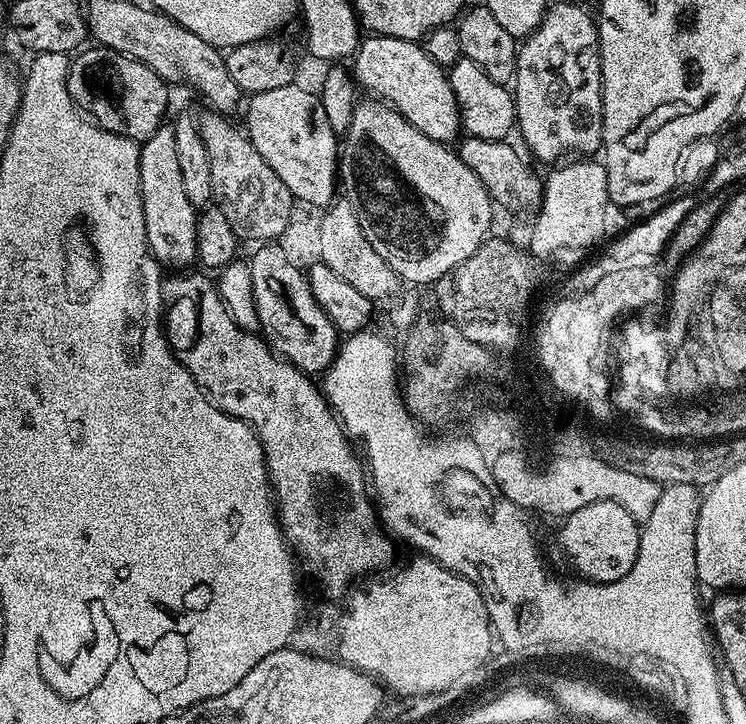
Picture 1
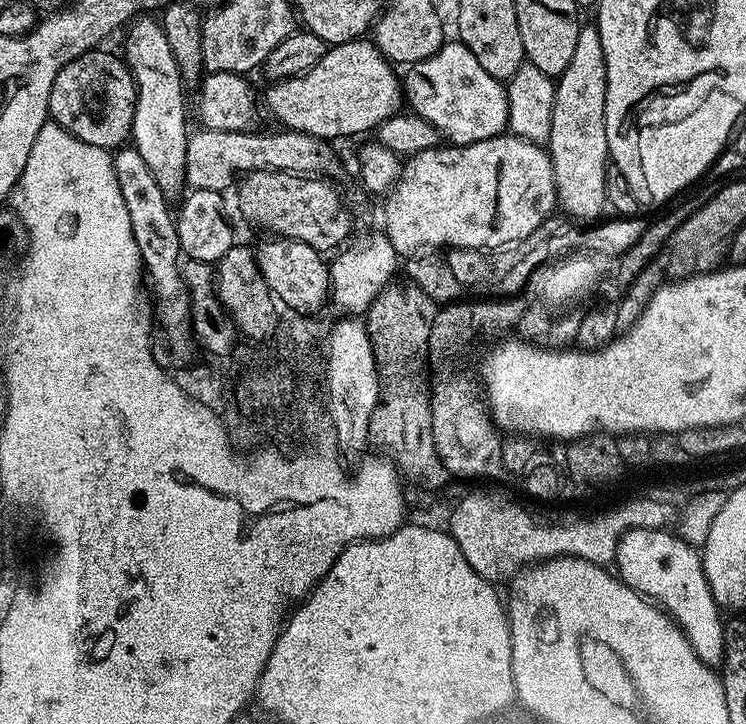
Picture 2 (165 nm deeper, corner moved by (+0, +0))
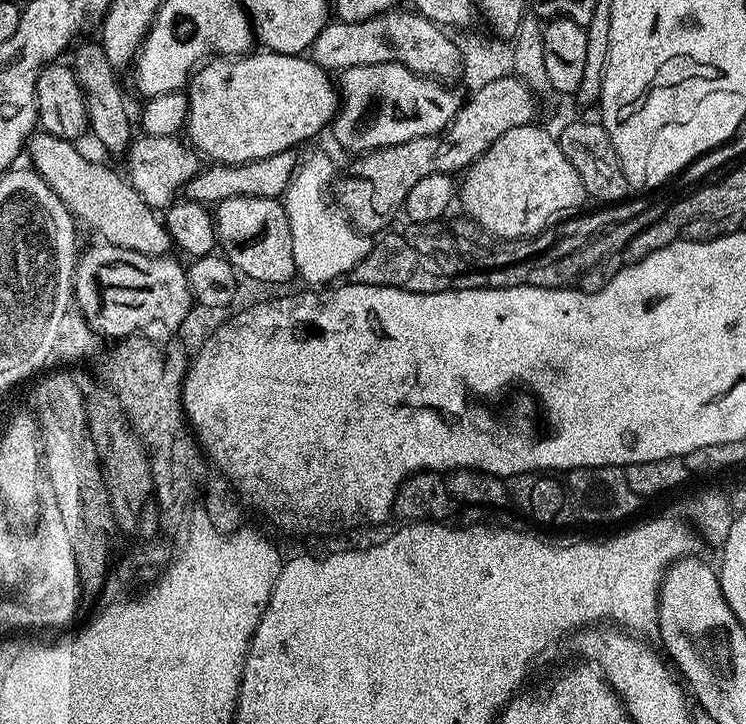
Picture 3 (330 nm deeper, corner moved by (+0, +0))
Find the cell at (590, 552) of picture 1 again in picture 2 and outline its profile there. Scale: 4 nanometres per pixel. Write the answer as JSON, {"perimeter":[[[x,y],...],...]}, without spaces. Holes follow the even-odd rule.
{"perimeter":[[[662,528],[630,530],[618,542],[614,564],[620,567],[625,584],[655,602],[679,624],[704,664],[716,666],[723,661],[726,623],[720,617],[722,609],[710,590],[701,553],[683,536]]]}

